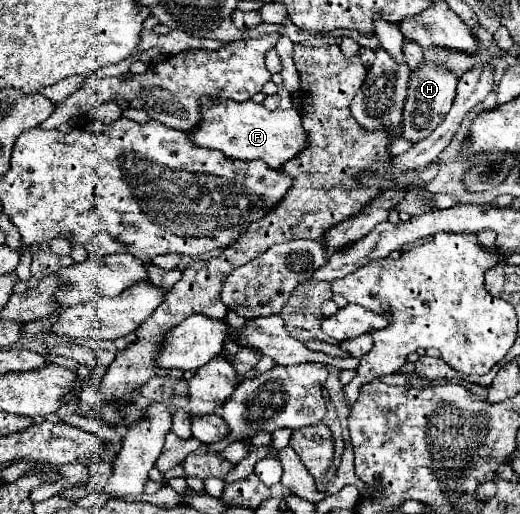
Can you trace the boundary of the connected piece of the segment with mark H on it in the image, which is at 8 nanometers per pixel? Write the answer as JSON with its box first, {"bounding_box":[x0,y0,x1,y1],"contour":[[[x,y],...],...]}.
{"bounding_box":[403,62,459,142],"contour":[[[423,62],[419,68],[411,70],[407,100],[405,100],[405,108],[403,108],[403,138],[411,140],[411,142],[419,142],[419,140],[427,138],[441,124],[445,114],[451,110],[457,84],[459,84],[457,74],[451,68],[435,64],[435,62],[431,62],[431,64]]]}

